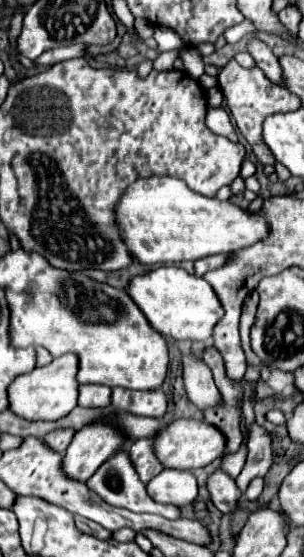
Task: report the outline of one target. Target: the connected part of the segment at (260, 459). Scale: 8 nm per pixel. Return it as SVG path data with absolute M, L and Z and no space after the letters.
M252 425L250 429L250 439L248 439L248 457L246 463L240 471L240 475L236 477L236 485L238 489L244 493L248 483L254 477L264 477L268 467L272 465L272 447L270 447L270 435L266 433L264 427L260 425Z

